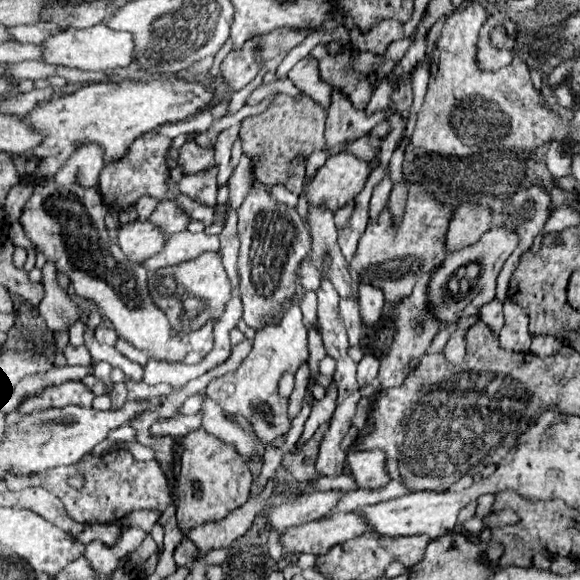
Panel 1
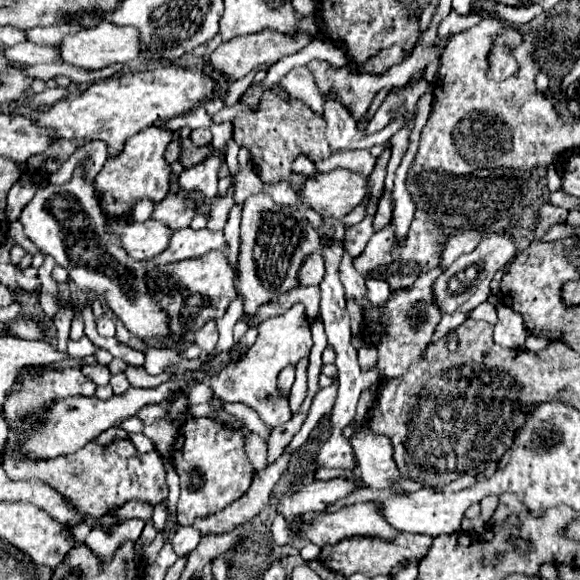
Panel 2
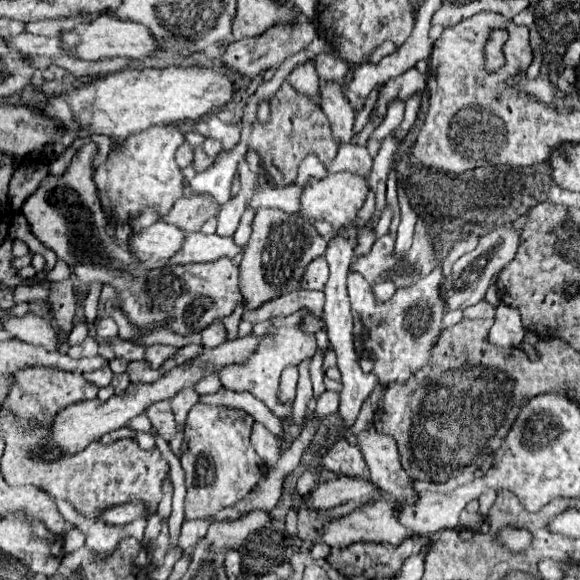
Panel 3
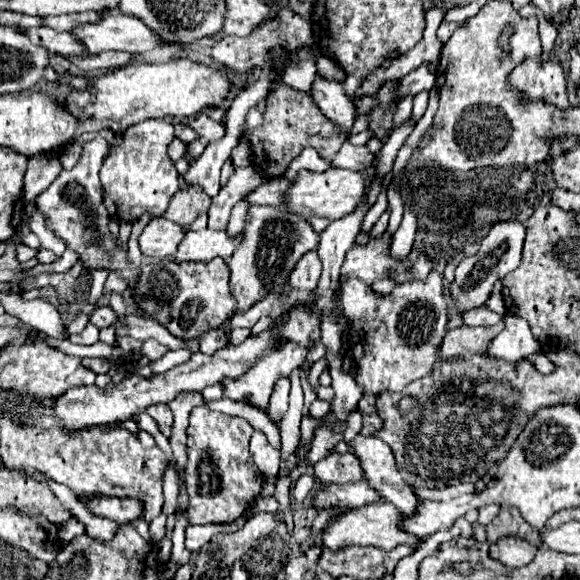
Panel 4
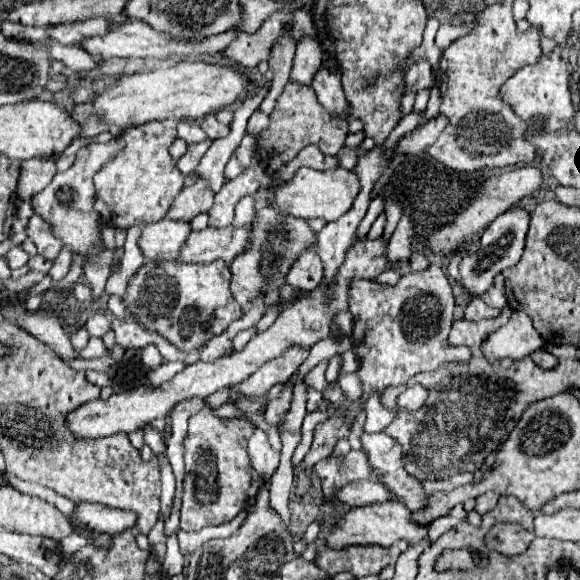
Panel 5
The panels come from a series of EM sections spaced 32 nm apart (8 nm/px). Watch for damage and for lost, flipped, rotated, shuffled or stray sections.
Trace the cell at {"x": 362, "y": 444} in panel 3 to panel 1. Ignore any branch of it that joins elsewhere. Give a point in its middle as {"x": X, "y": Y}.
{"x": 369, "y": 466}

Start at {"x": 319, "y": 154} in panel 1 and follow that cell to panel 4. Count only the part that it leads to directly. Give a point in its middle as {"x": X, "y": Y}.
{"x": 351, "y": 158}

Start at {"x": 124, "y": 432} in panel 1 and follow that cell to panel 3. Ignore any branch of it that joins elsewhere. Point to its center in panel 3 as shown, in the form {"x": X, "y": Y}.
{"x": 142, "y": 424}

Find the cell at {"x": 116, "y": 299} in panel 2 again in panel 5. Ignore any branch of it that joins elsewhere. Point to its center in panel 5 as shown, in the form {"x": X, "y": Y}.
{"x": 67, "y": 203}

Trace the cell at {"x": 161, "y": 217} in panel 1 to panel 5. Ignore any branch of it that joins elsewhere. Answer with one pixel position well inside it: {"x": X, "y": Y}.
{"x": 196, "y": 199}

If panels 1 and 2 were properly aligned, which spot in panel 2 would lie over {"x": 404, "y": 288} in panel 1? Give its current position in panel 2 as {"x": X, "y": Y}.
{"x": 405, "y": 285}

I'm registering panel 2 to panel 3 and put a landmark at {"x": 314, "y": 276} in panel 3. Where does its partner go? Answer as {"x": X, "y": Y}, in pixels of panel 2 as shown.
{"x": 308, "y": 271}

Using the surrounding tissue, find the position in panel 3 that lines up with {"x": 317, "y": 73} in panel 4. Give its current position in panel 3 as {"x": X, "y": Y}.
{"x": 318, "y": 68}

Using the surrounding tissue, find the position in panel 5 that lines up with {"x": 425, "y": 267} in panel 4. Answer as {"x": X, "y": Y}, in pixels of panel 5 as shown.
{"x": 427, "y": 262}

